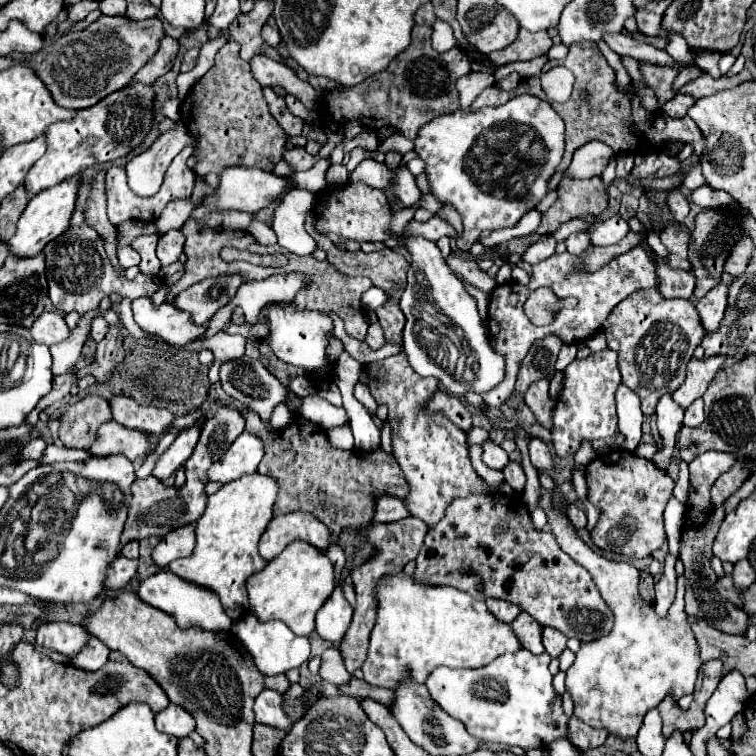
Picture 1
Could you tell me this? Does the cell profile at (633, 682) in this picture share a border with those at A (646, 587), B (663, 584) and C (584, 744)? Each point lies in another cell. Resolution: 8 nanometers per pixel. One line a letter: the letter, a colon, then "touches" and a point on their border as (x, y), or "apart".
A: touches (639, 592)
B: touches (669, 606)
C: touches (590, 725)

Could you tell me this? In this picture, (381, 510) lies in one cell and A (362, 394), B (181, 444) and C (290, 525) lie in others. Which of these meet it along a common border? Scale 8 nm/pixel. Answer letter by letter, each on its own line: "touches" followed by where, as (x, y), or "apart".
A: apart
B: apart
C: apart

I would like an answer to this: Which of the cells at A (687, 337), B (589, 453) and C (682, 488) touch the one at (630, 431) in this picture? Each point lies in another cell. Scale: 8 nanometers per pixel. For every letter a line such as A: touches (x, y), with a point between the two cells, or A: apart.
A: touches (636, 394)
B: apart
C: apart

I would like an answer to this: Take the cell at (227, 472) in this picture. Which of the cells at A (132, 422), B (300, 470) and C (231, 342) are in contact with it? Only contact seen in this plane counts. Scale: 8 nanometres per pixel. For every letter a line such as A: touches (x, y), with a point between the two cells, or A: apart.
A: apart
B: touches (262, 446)
C: apart

